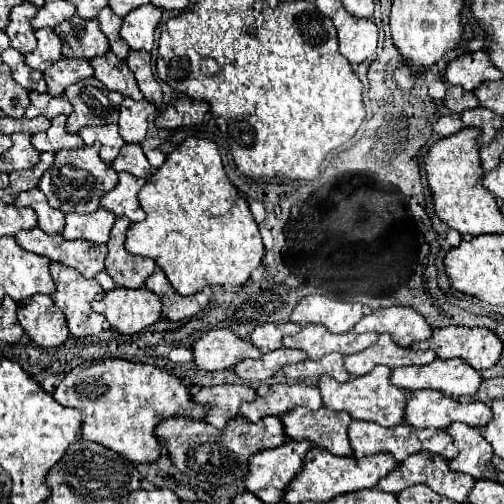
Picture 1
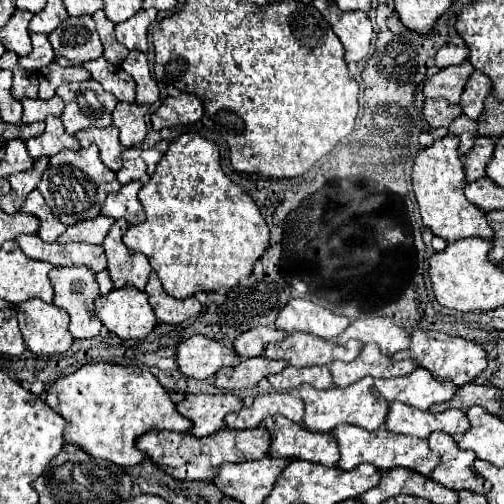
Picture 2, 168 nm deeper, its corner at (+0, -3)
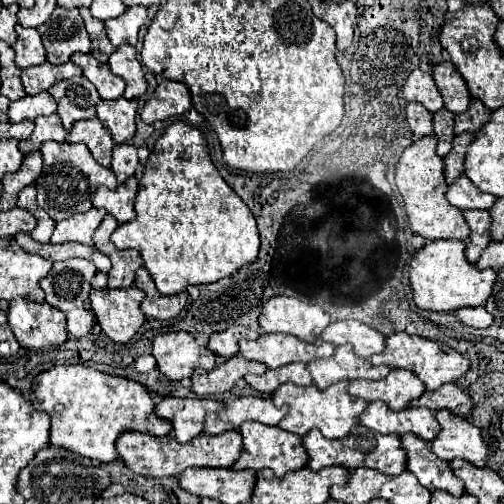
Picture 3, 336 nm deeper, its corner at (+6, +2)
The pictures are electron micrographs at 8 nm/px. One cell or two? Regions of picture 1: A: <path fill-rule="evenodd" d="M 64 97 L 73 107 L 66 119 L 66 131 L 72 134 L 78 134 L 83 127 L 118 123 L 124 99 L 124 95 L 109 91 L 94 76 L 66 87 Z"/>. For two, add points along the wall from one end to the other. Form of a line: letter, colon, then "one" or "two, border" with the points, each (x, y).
A: one

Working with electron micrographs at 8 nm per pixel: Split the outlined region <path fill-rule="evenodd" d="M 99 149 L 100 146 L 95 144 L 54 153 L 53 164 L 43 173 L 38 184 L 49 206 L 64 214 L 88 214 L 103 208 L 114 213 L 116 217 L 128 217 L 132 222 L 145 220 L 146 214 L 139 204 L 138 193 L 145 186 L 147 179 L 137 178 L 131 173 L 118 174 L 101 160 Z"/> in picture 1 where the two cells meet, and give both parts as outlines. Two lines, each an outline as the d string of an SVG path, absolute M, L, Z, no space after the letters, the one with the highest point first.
M83 146L80 149L63 149L54 153L51 167L43 173L38 184L50 207L60 213L88 214L100 209L101 199L119 184L118 173L101 160L100 146Z
M124 172L118 174L118 177L119 184L101 199L100 208L111 211L116 217L128 217L132 222L145 220L146 214L139 204L138 193L147 179Z

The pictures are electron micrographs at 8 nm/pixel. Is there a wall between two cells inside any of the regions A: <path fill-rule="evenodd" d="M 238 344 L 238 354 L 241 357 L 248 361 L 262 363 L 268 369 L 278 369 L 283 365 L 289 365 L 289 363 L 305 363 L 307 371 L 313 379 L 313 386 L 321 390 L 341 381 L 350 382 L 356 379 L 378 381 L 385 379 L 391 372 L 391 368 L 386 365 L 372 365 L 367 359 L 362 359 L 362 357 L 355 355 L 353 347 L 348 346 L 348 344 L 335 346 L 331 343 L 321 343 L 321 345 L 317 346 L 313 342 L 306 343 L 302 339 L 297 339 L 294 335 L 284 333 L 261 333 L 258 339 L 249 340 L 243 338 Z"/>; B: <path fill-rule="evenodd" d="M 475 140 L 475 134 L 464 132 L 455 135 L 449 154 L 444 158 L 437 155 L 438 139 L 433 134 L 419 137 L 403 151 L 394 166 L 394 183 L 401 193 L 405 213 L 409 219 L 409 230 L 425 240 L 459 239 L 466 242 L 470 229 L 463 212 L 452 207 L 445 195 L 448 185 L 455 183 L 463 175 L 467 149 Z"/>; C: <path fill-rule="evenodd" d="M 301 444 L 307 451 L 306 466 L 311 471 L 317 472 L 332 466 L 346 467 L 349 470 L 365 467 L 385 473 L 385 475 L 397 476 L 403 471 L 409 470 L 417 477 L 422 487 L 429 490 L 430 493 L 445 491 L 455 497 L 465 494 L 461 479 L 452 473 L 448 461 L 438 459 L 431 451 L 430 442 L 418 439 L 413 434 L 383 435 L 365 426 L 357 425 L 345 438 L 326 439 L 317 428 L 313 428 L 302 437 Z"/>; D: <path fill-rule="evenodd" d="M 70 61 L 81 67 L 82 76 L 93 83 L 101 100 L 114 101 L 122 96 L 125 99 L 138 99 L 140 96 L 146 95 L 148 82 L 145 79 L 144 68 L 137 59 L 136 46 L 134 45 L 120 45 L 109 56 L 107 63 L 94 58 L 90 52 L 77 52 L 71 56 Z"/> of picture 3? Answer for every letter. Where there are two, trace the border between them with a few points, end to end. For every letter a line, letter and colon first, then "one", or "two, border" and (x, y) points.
A: two, border (336, 346), (330, 355), (314, 358), (305, 363)
B: two, border (443, 158), (444, 181), (447, 185)
C: two, border (399, 436), (400, 446), (406, 458), (406, 469)
D: two, border (107, 62), (110, 71), (125, 84), (123, 95)

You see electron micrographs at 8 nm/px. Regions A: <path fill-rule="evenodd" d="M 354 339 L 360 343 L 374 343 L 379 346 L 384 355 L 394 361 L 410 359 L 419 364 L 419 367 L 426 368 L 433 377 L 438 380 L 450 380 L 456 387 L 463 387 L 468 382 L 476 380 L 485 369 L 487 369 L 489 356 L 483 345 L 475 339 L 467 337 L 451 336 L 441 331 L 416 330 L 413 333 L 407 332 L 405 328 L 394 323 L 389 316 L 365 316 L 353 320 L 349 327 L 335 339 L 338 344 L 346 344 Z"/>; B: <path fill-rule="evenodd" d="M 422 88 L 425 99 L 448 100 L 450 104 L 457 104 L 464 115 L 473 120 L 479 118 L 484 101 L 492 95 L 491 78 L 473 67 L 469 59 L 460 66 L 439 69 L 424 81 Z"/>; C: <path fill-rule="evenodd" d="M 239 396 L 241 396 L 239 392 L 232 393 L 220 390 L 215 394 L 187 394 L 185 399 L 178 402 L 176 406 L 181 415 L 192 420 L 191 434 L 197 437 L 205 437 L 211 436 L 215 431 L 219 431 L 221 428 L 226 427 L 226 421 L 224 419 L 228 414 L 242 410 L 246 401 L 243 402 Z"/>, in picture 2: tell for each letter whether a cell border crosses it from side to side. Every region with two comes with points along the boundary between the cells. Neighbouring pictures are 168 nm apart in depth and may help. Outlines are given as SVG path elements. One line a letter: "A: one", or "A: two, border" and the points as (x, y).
A: two, border (410, 333), (410, 344), (405, 349), (400, 349), (389, 356)
B: two, border (475, 68), (464, 85), (458, 105)
C: one

